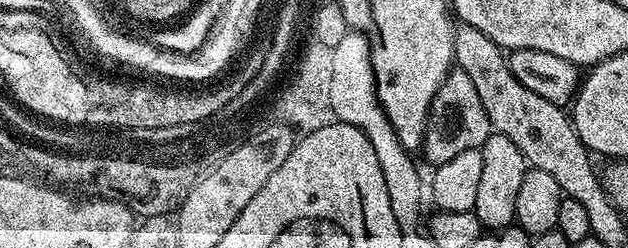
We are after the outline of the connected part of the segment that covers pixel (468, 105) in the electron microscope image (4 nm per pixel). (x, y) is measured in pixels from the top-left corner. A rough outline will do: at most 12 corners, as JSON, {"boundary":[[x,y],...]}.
{"boundary":[[451,69],[420,151],[439,166],[490,139],[472,80]]}

